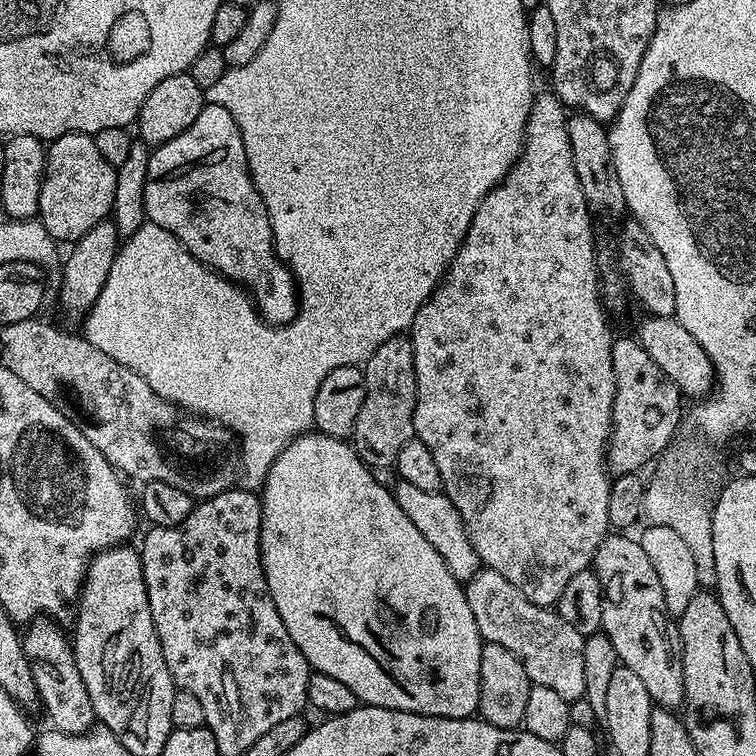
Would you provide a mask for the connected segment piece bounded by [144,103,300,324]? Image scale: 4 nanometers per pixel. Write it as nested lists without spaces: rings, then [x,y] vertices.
[[[205,103],[198,118],[194,118],[178,138],[170,138],[170,142],[151,149],[144,215],[151,223],[162,226],[162,230],[170,230],[195,260],[247,289],[261,320],[268,324],[288,324],[296,317],[300,309],[298,285],[288,266],[276,257],[270,214],[252,181],[246,162],[246,146],[234,122],[234,114],[230,114],[226,106]]]

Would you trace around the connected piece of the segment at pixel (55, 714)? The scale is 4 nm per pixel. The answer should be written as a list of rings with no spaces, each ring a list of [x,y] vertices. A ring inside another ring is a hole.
[[[37,616],[23,633],[24,653],[34,674],[39,705],[44,706],[44,712],[52,723],[49,725],[57,732],[78,736],[93,727],[96,715],[92,709],[90,694],[86,694],[86,682],[82,682],[82,673],[78,670],[71,639],[67,635],[64,637],[60,628],[63,627],[57,621]]]

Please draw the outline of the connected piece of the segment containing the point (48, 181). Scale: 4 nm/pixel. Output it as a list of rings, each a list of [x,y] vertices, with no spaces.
[[[71,132],[51,141],[44,158],[44,177],[38,198],[38,219],[57,242],[81,240],[98,222],[109,219],[114,206],[116,169],[102,158],[95,135]]]

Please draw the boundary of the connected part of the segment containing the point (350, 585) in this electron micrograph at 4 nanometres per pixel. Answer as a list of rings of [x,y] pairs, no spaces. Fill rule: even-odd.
[[[309,430],[295,436],[274,458],[264,478],[262,491],[259,493],[262,522],[260,523],[260,557],[266,574],[266,586],[270,598],[274,598],[274,606],[278,606],[278,614],[282,614],[282,622],[294,638],[294,646],[302,650],[308,659],[309,669],[330,674],[338,682],[343,682],[348,689],[354,690],[357,701],[369,708],[389,708],[414,714],[426,714],[438,718],[458,718],[466,720],[477,715],[480,707],[480,667],[482,666],[482,650],[485,641],[480,638],[478,622],[474,622],[474,613],[470,610],[470,602],[466,602],[464,584],[446,570],[446,562],[438,558],[438,550],[422,538],[418,526],[402,514],[402,506],[398,506],[395,495],[388,492],[376,481],[377,473],[364,463],[356,453],[355,447],[348,440],[339,440],[324,432]]]

